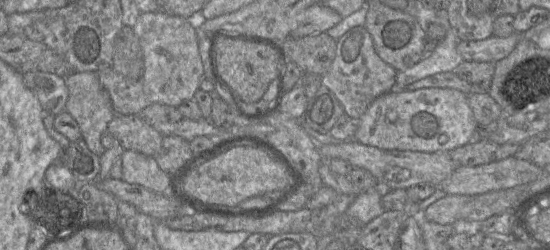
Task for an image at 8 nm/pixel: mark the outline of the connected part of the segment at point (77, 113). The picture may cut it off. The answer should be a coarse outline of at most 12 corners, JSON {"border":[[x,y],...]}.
{"border":[[72,72],[65,111],[90,151],[115,116],[96,72]]}

